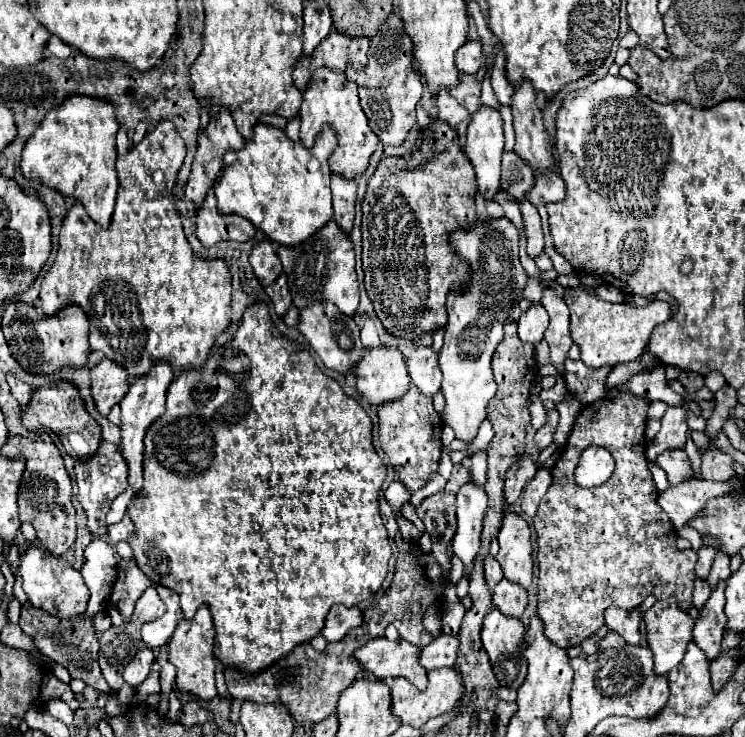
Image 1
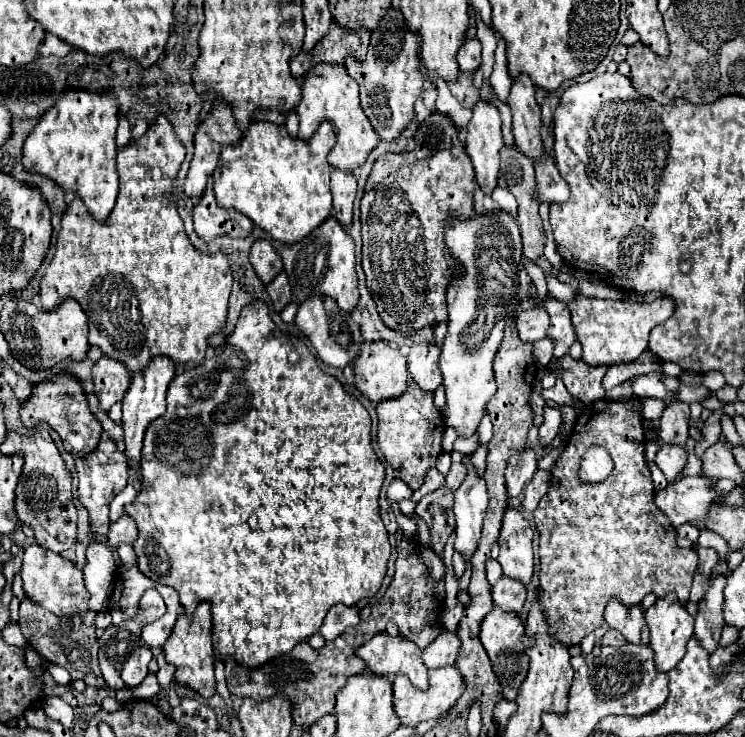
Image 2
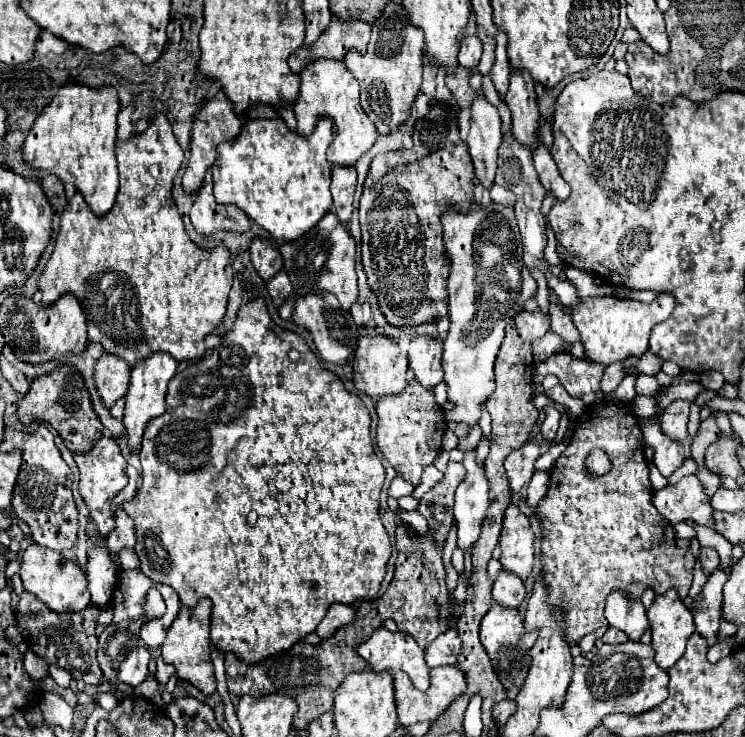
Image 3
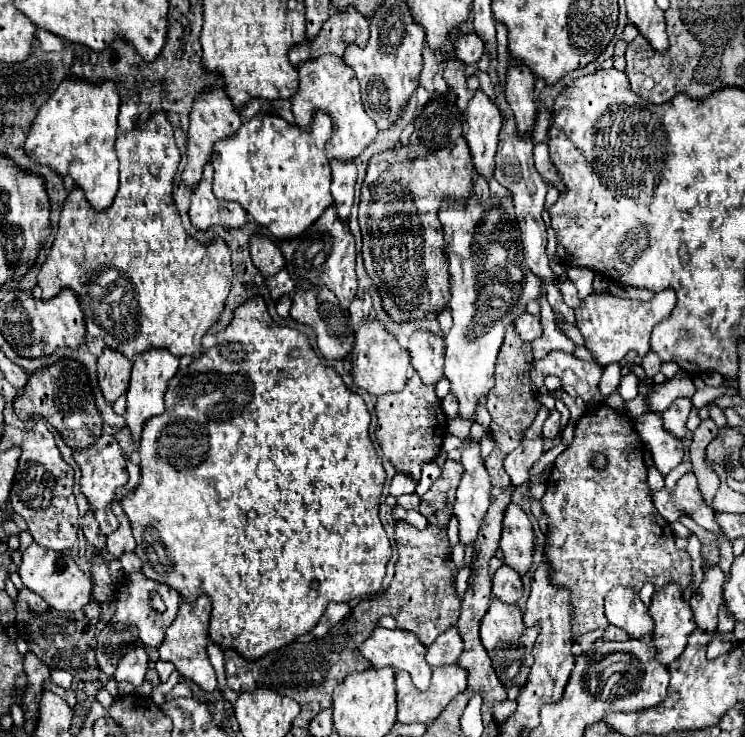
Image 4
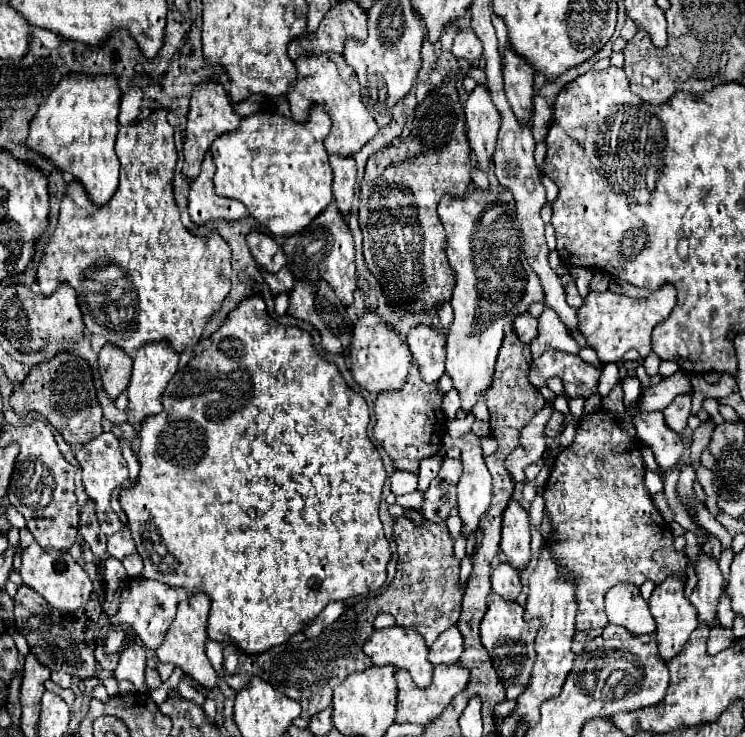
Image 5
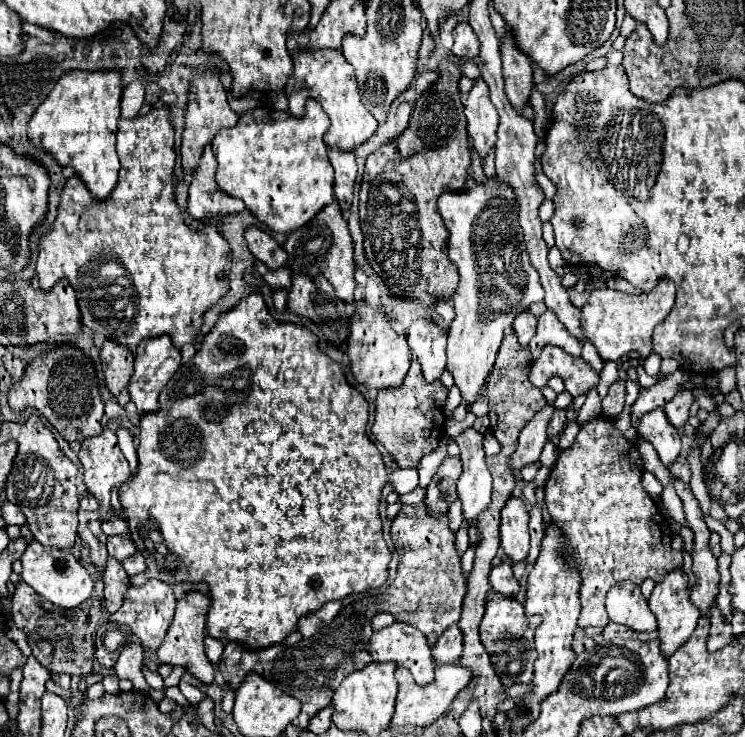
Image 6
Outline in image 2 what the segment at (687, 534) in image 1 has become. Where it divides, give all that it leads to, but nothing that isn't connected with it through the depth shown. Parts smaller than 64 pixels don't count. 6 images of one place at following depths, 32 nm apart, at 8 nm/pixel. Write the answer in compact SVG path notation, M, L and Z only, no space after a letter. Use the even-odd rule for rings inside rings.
M689 523L677 527L676 533L678 537L690 540L693 546L698 545L699 530Z

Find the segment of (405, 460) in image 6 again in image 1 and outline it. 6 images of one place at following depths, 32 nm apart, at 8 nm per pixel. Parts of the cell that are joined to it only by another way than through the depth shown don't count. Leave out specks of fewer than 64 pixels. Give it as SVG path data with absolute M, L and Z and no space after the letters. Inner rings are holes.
M410 386L400 400L378 406L378 420L380 420L382 450L388 454L390 464L394 464L398 480L406 486L406 490L416 492L438 470L440 452L442 452L442 442L440 442L442 420L436 414L432 400L424 398L416 386Z

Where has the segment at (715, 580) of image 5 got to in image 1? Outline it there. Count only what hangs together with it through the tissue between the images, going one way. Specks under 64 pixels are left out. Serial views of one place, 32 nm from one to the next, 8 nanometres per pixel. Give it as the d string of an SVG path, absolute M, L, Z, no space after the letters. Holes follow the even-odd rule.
M720 582L718 588L712 590L710 600L696 618L694 626L694 644L698 644L698 648L706 654L708 662L722 654L722 638L728 622L724 616L724 586L726 582Z

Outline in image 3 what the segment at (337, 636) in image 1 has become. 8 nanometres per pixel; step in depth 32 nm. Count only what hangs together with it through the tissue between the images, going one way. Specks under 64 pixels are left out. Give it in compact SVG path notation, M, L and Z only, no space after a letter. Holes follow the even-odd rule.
M332 604L324 616L324 620L320 622L316 634L320 638L328 638L334 636L336 630L344 628L344 624L354 624L356 622L356 610L352 606L346 604Z

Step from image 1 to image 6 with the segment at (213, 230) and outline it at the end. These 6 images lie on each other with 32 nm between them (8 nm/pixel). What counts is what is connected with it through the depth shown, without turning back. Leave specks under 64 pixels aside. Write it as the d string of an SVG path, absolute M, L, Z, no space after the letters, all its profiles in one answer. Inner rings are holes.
M206 146L200 158L200 166L192 176L188 190L188 212L194 220L204 220L208 216L222 218L246 210L242 200L218 192L214 182L214 172L216 172L216 158L212 154L212 148Z

